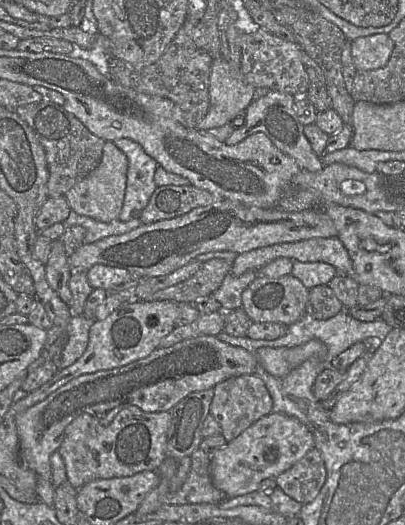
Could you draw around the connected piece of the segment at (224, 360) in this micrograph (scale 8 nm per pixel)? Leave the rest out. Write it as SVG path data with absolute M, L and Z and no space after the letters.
M198 336L171 347L157 348L147 357L125 366L81 375L17 415L20 461L38 476L35 488L38 500L54 507L50 456L58 450L66 427L77 416L83 413L116 413L128 406L137 406L146 412L171 411L190 393L213 389L226 379L255 374L257 367L275 377L284 377L310 358L325 358L326 351L325 344L318 339L295 347L262 347L249 352L216 336Z

